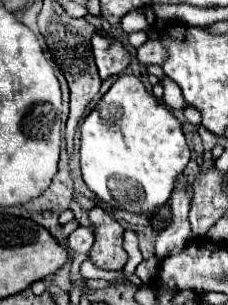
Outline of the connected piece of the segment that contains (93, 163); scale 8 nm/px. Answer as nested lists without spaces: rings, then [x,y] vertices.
[[[119,76],[115,80],[115,84],[109,88],[109,92],[101,98],[101,106],[97,104],[85,118],[83,118],[83,124],[81,124],[81,172],[83,172],[83,180],[85,184],[89,186],[89,190],[103,202],[107,204],[109,208],[121,208],[121,210],[127,210],[131,214],[153,214],[159,206],[167,204],[167,200],[171,198],[171,190],[173,190],[173,180],[177,178],[177,174],[181,174],[191,158],[191,150],[189,150],[189,144],[187,144],[187,138],[183,134],[183,124],[173,116],[171,110],[167,110],[145,86],[143,82],[137,78],[137,76]]]

